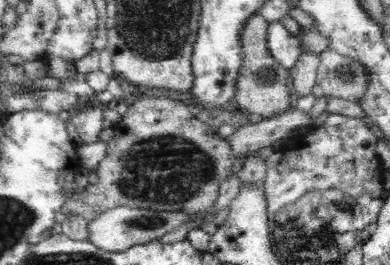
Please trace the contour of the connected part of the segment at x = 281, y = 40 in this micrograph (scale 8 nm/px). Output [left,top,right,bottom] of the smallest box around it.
[267,22,302,70]

